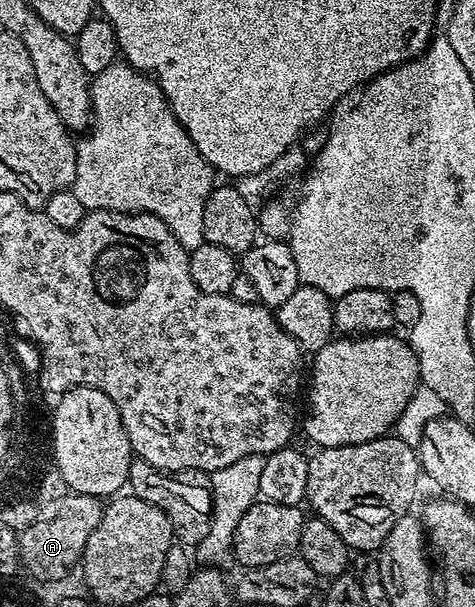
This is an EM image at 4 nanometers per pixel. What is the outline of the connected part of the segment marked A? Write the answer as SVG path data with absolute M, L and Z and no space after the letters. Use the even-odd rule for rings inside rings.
M69 492L60 498L49 499L43 505L44 508L42 510L39 509L39 517L31 525L23 527L23 530L19 533L18 543L21 563L26 567L26 570L28 568L35 581L60 582L64 580L64 577L69 574L75 565L76 567L79 565L84 555L86 542L89 541L90 535L97 529L105 507L99 497L73 492Z

